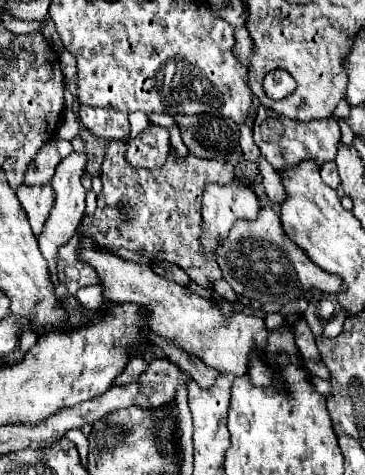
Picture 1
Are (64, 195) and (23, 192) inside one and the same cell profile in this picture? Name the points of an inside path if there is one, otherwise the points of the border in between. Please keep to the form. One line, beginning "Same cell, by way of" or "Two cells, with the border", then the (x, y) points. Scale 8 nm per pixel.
Two cells, with the border (38, 238), (41, 236), (41, 233), (43, 233), (45, 223), (49, 218), (50, 210), (52, 209), (54, 203), (54, 191), (52, 185), (50, 184)

